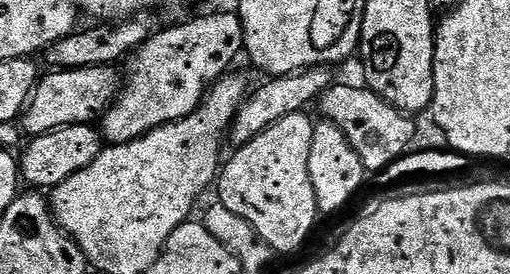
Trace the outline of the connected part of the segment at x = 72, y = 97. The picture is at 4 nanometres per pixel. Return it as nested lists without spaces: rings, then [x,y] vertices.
[[[94,66],[44,73],[31,93],[27,109],[21,115],[22,129],[34,136],[48,134],[62,126],[81,126],[98,119],[121,93],[121,74],[117,71],[115,66]]]

